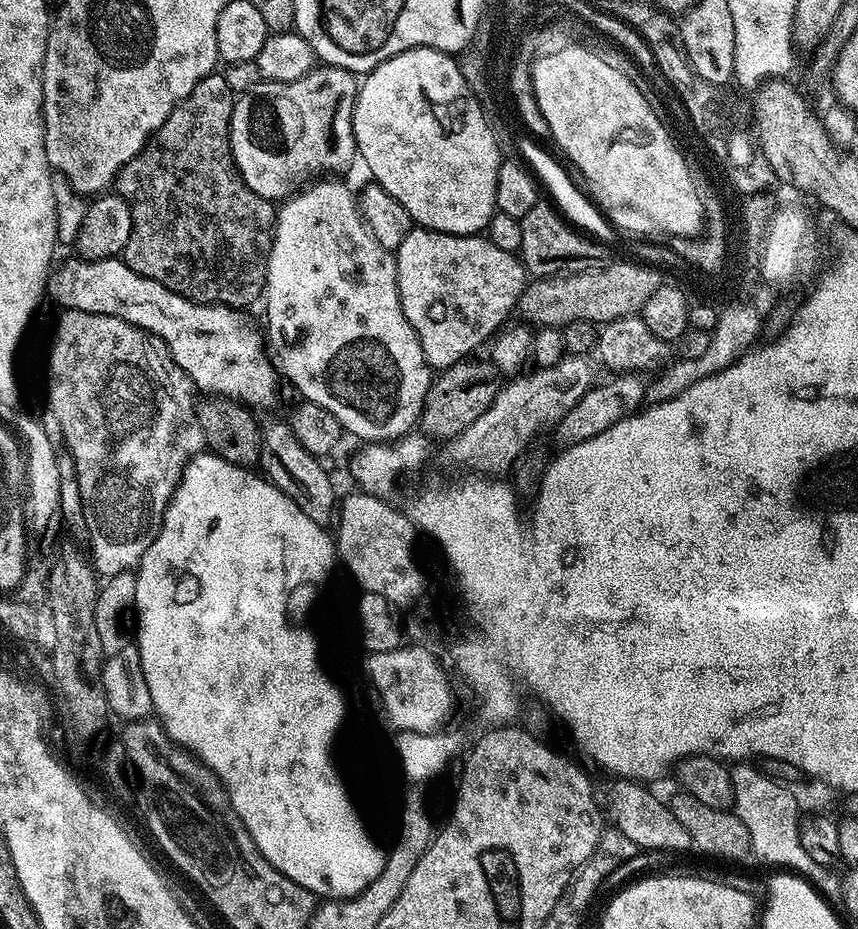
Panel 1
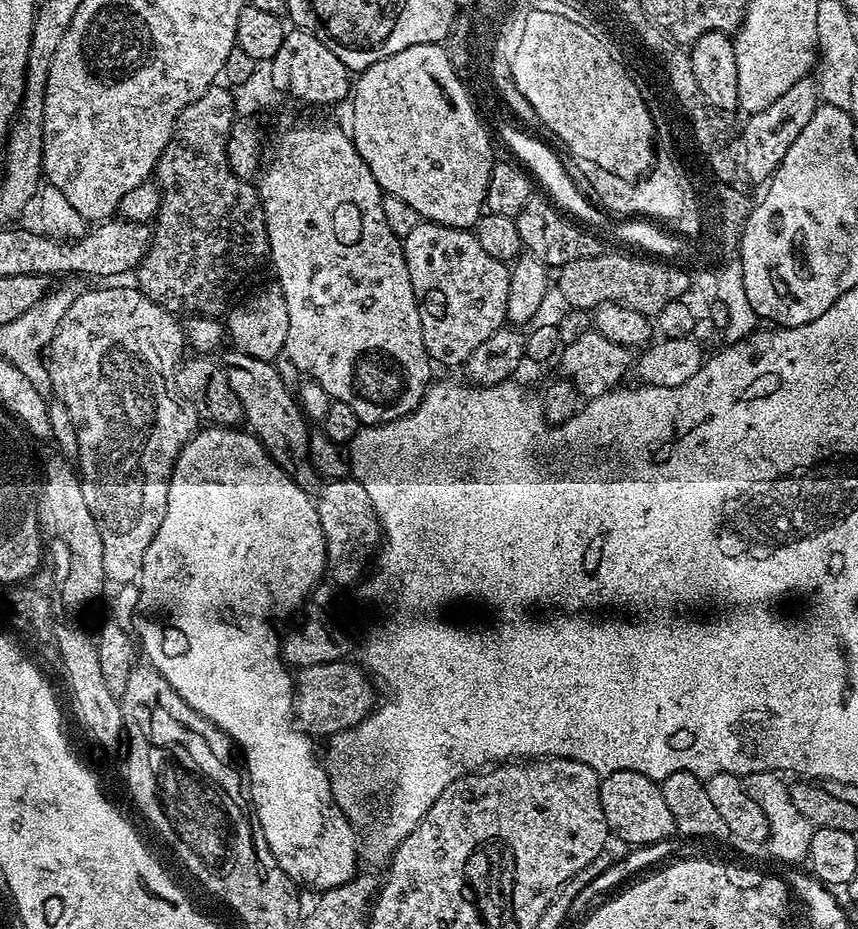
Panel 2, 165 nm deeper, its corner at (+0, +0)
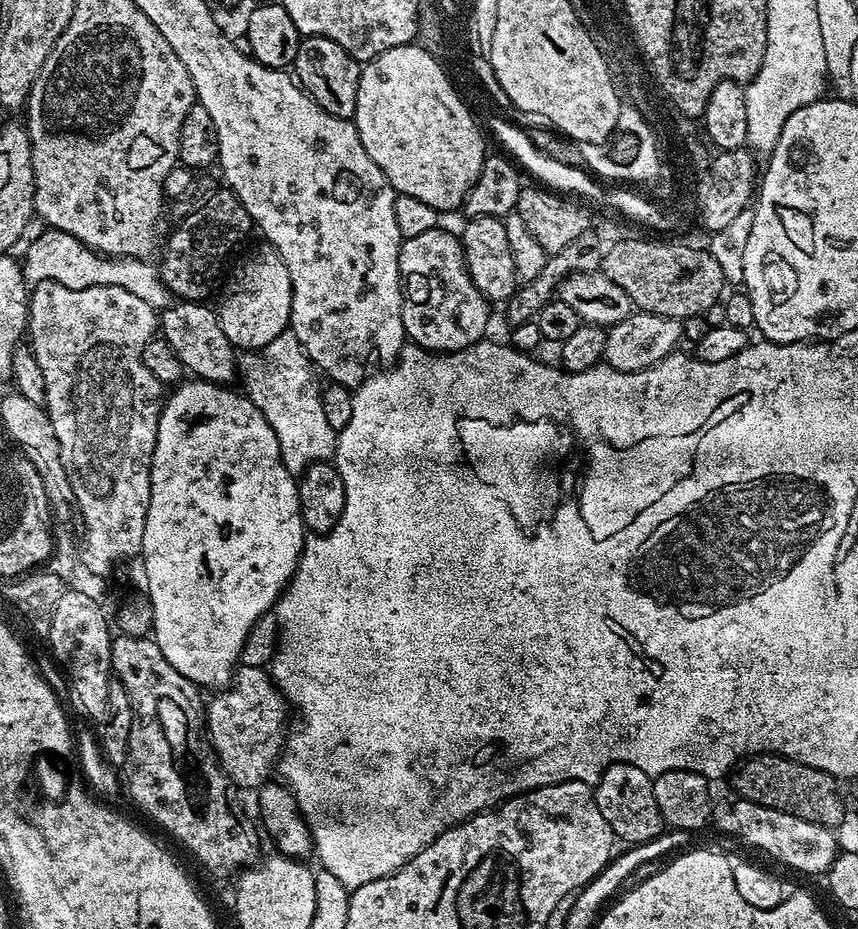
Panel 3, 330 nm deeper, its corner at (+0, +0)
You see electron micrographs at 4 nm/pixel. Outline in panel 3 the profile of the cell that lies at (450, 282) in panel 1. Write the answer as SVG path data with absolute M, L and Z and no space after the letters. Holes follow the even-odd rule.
M438 226L404 240L400 245L400 279L404 285L404 334L415 347L447 354L485 339L490 304L468 273L464 245L457 233L455 236Z

